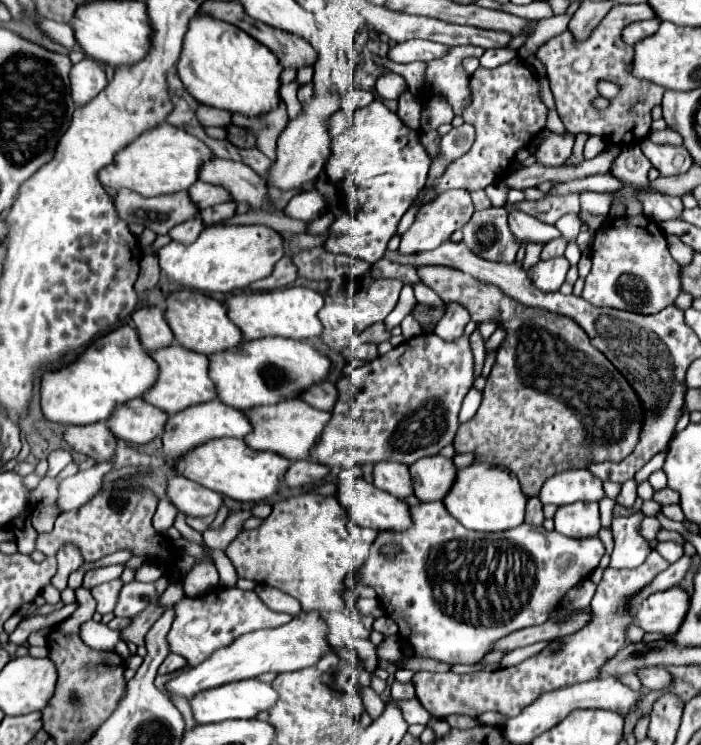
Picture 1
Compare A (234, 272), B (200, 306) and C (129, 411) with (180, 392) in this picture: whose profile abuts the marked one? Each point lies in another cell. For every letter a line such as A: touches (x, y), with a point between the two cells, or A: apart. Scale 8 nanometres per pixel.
A: apart
B: touches (191, 349)
C: touches (155, 406)

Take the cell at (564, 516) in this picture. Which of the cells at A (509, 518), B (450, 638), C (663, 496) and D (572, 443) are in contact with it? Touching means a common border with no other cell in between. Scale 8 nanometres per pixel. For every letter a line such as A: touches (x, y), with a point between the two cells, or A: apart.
A: apart
B: touches (573, 537)
C: apart
D: apart

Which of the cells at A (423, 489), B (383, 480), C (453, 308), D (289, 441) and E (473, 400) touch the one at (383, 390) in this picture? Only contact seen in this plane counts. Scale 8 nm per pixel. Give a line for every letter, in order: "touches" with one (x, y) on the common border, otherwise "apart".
A: touches (424, 457)
B: touches (393, 461)
C: touches (445, 339)
D: touches (320, 435)
E: touches (461, 404)

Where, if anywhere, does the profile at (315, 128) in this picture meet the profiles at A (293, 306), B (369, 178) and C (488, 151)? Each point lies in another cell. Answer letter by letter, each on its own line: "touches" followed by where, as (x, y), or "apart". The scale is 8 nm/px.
A: apart
B: touches (325, 166)
C: apart

